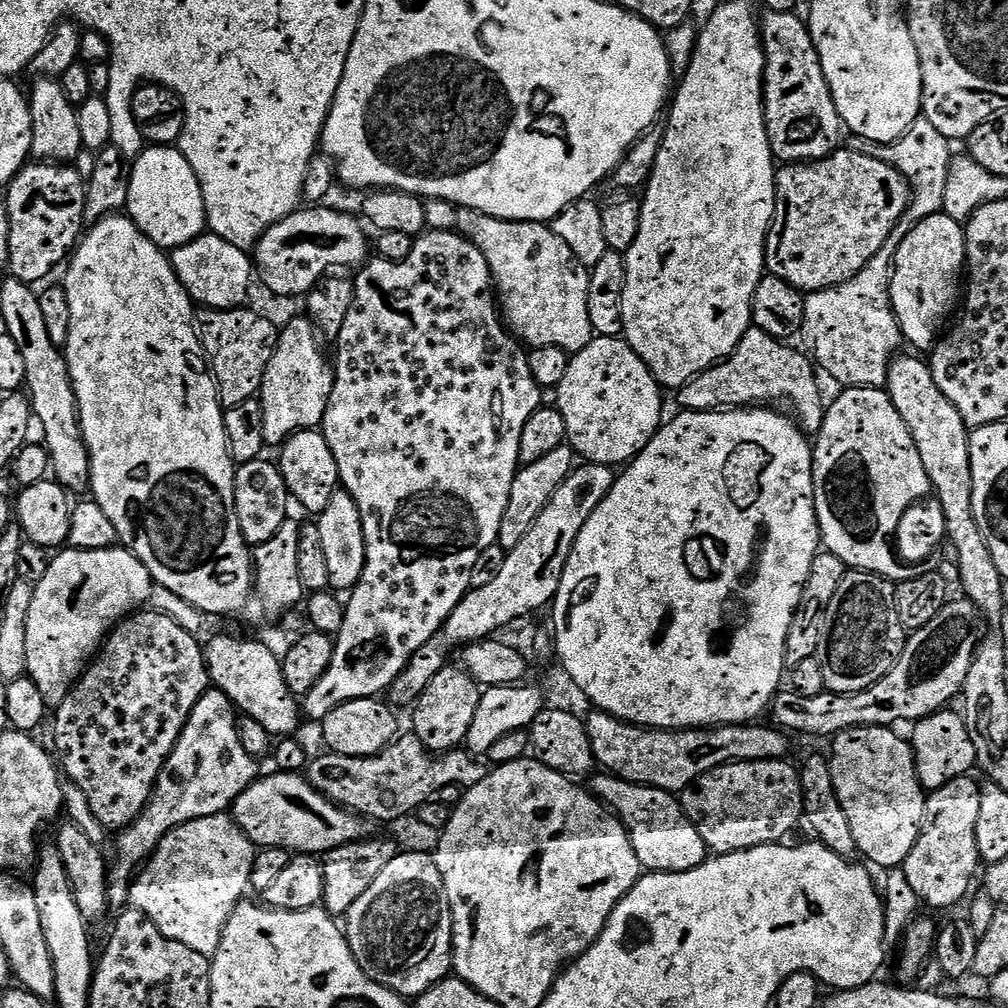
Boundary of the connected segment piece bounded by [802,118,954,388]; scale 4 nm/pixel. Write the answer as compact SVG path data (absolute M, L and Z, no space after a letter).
M923 118L914 121L902 138L889 144L861 139L855 143L855 151L878 158L907 177L912 201L902 214L898 226L890 230L890 238L886 238L882 250L878 250L878 254L870 258L868 265L858 270L850 282L805 295L806 318L802 340L808 343L807 351L811 359L822 372L824 367L825 374L837 380L840 386L884 388L892 362L901 351L900 344L905 343L904 335L900 332L900 322L892 309L892 270L896 267L898 246L906 242L906 234L910 234L918 222L943 213L946 178L952 165L954 149L950 141L929 120Z

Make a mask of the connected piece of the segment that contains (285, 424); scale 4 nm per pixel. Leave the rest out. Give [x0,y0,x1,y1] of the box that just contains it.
[258,314,336,446]

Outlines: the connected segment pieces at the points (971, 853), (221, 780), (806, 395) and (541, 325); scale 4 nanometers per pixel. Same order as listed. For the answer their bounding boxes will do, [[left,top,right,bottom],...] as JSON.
[[902,775,982,908],[108,690,258,906],[675,326,826,433],[455,208,594,354]]

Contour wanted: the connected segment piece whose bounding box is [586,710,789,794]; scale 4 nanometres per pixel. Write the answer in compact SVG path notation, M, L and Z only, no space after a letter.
M592 710L586 716L586 723L597 763L605 773L631 784L645 784L673 794L691 789L696 780L702 778L702 774L723 764L783 760L789 755L789 737L779 727L767 728L764 722L717 724L711 728L675 730L643 728L638 724L619 720L609 712Z

